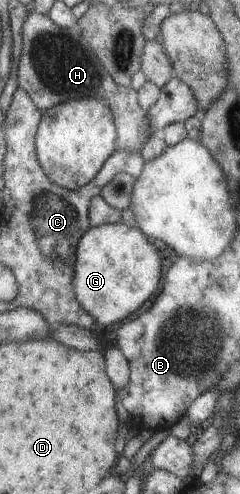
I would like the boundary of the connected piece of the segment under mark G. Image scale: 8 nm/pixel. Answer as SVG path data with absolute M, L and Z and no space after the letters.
M108 223L90 227L78 241L76 264L74 265L74 292L80 306L91 314L101 328L116 324L132 316L152 293L160 288L162 278L162 258L158 249L150 243L148 236L138 227L131 227L125 223Z

